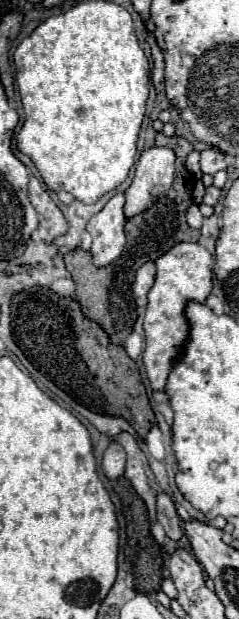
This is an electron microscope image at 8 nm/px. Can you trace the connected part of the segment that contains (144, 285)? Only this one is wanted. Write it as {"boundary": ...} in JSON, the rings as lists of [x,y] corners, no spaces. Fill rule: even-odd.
{"boundary":[[[153,261],[145,263],[137,271],[137,277],[135,277],[135,283],[133,283],[133,297],[135,297],[135,303],[139,307],[145,307],[147,305],[147,293],[149,293],[149,289],[155,283],[155,273],[157,273],[157,269],[155,269],[155,263]]]}

